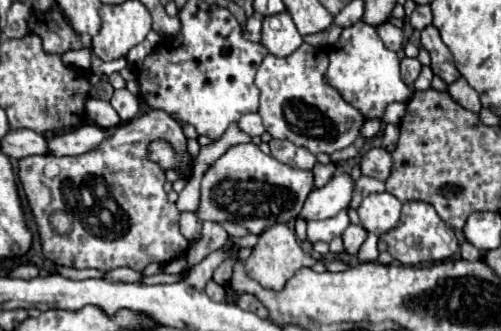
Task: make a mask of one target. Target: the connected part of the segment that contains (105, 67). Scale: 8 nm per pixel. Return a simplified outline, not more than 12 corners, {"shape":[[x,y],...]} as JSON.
{"shape":[[126,57],[116,61],[92,59],[96,75],[110,75],[128,67]]}

